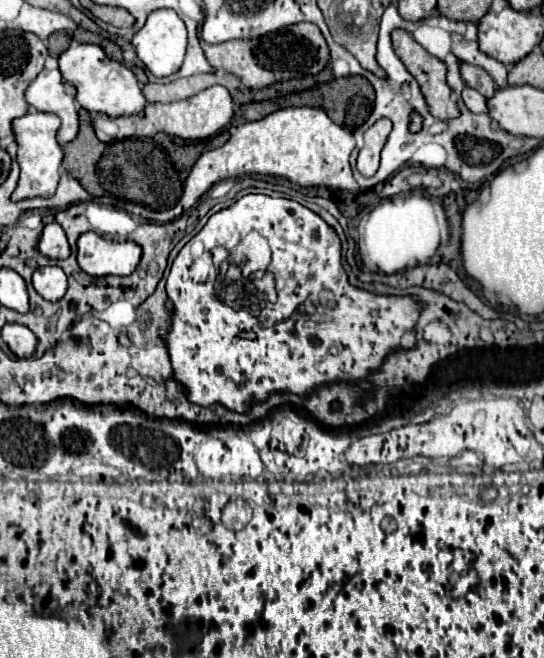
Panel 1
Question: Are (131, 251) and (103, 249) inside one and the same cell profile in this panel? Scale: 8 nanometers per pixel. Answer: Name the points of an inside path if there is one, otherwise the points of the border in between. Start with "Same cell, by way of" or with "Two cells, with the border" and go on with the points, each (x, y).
Same cell, by way of (117, 255)

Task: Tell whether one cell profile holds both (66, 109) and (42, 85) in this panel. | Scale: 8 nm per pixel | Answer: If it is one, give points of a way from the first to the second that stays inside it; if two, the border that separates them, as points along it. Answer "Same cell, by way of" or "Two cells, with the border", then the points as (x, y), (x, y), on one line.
Same cell, by way of (51, 98)

